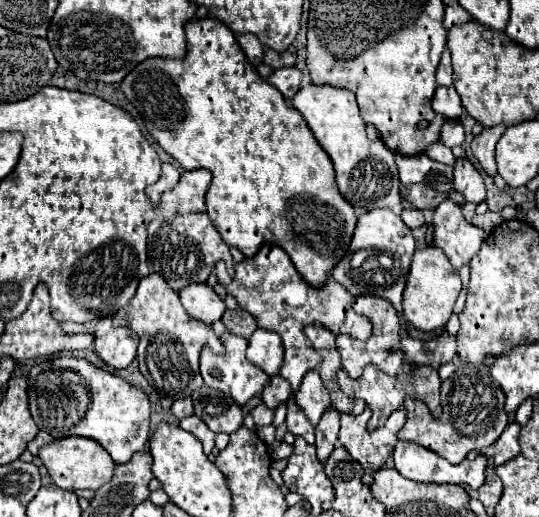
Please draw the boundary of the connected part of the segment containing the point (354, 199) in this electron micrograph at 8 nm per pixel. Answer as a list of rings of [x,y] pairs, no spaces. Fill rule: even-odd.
[[[310,83],[294,95],[292,105],[306,119],[318,143],[330,155],[336,169],[336,183],[344,199],[350,205],[354,205],[356,211],[388,207],[396,215],[400,215],[402,213],[402,203],[398,193],[400,179],[396,173],[394,153],[382,141],[376,141],[376,143],[368,141],[366,123],[360,117],[356,95],[348,89]],[[372,197],[374,197],[374,203],[372,203]]]

